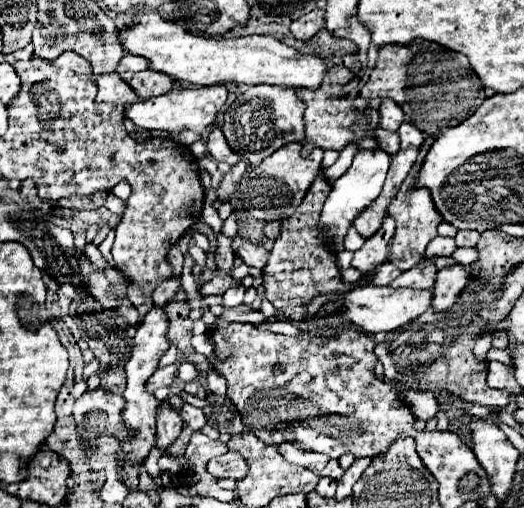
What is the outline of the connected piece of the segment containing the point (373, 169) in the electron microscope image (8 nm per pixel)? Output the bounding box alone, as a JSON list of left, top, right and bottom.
[322,148,392,252]

